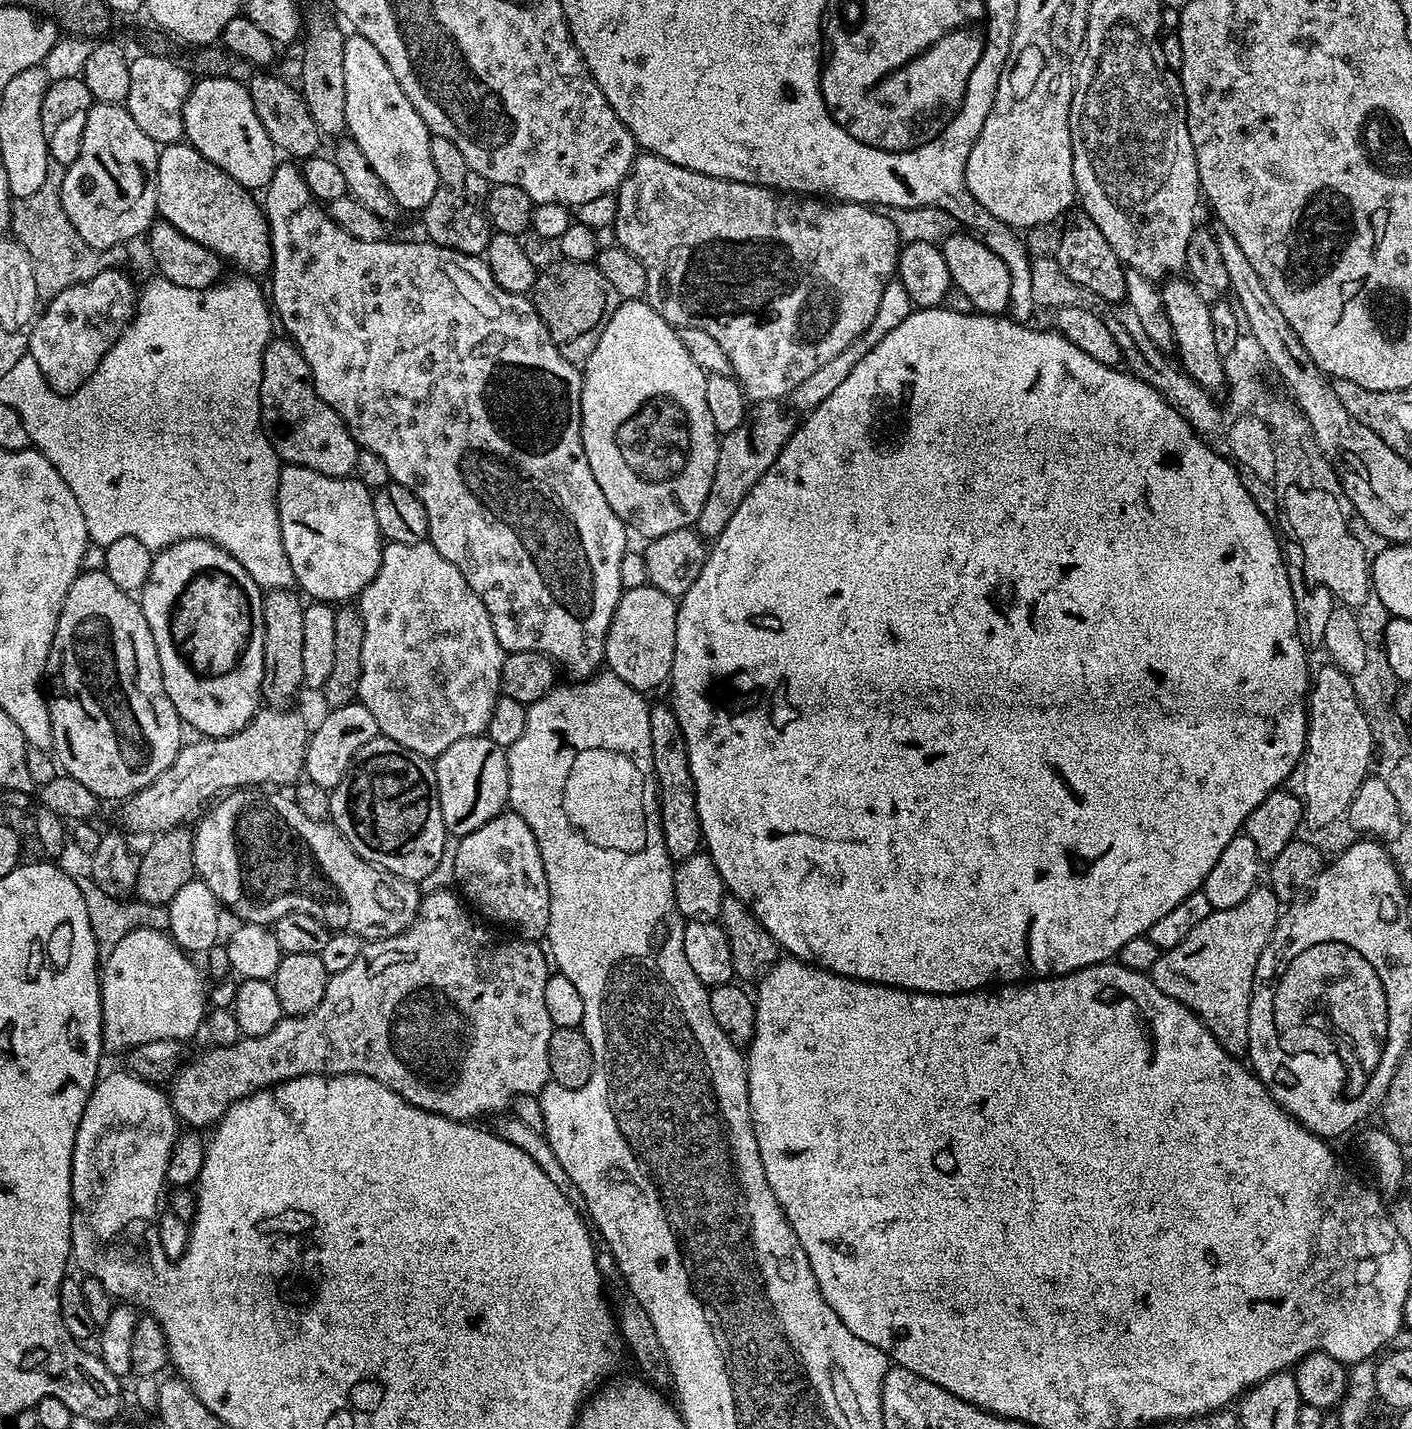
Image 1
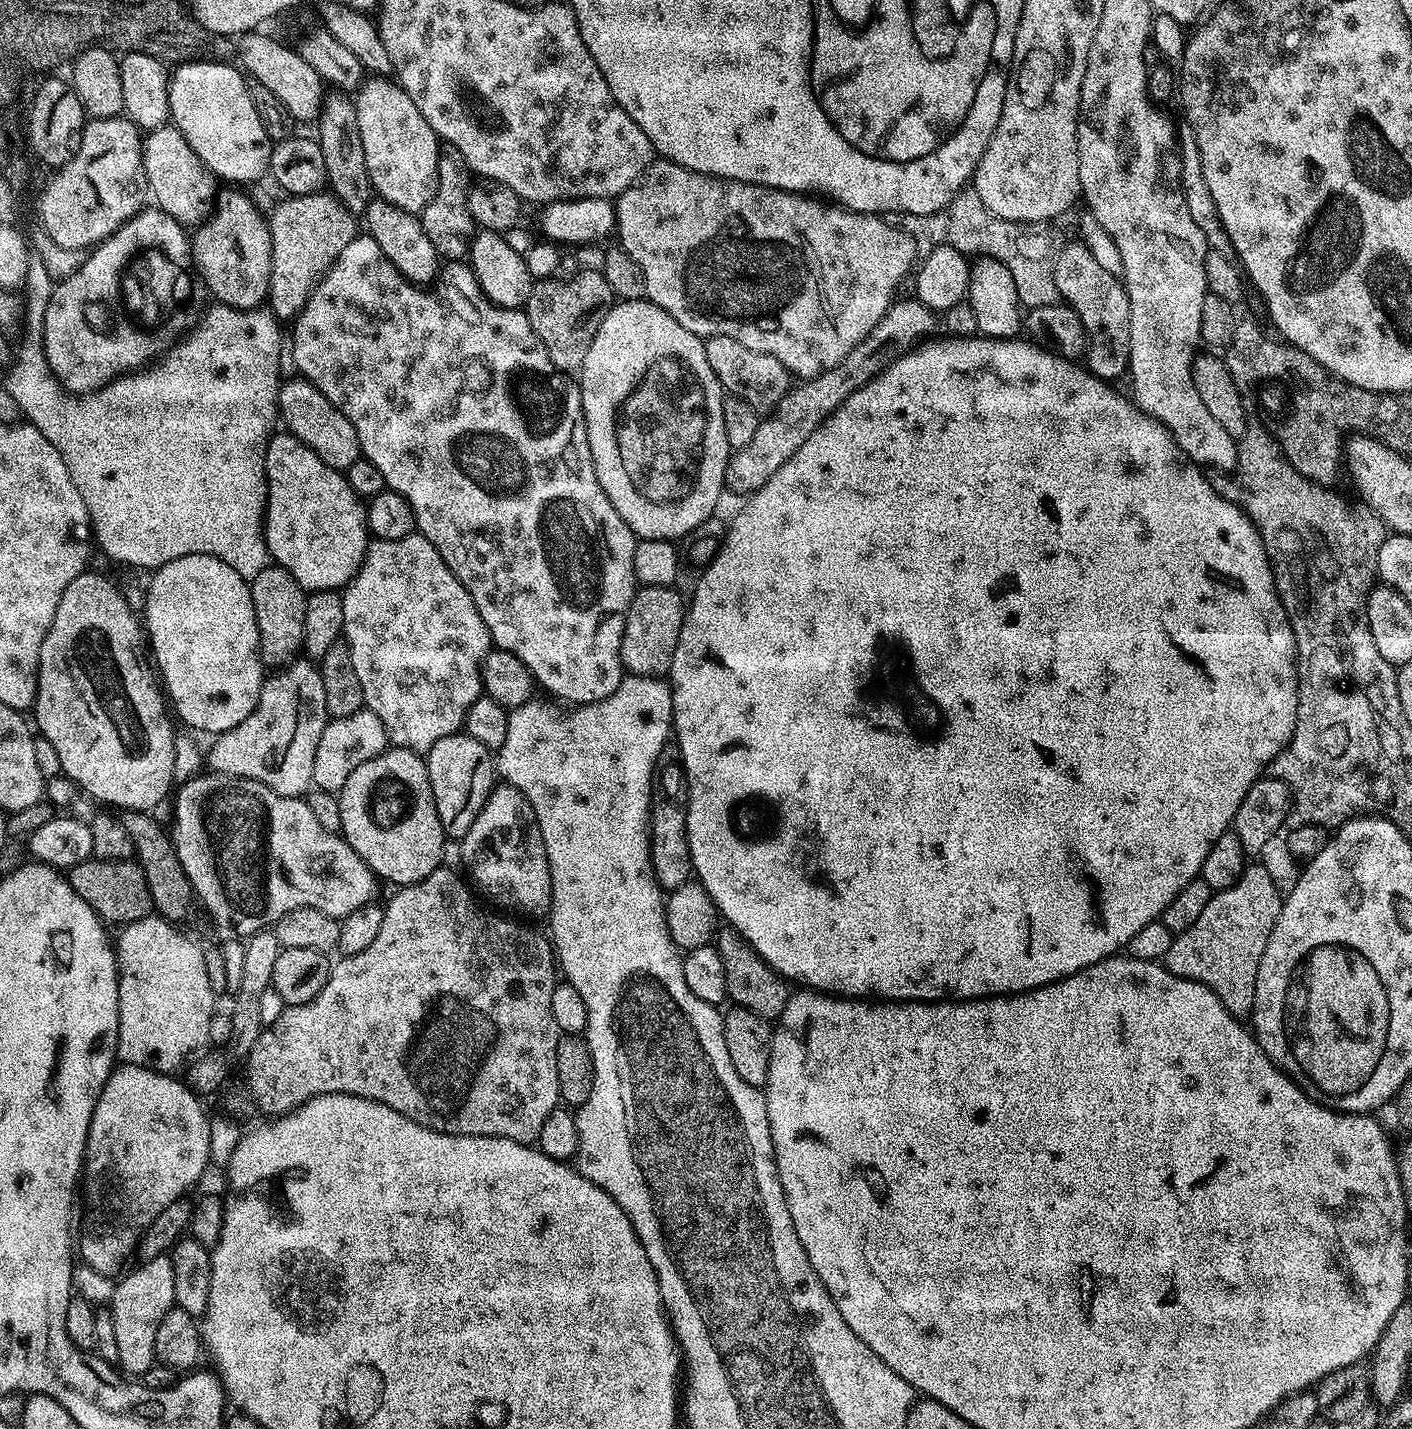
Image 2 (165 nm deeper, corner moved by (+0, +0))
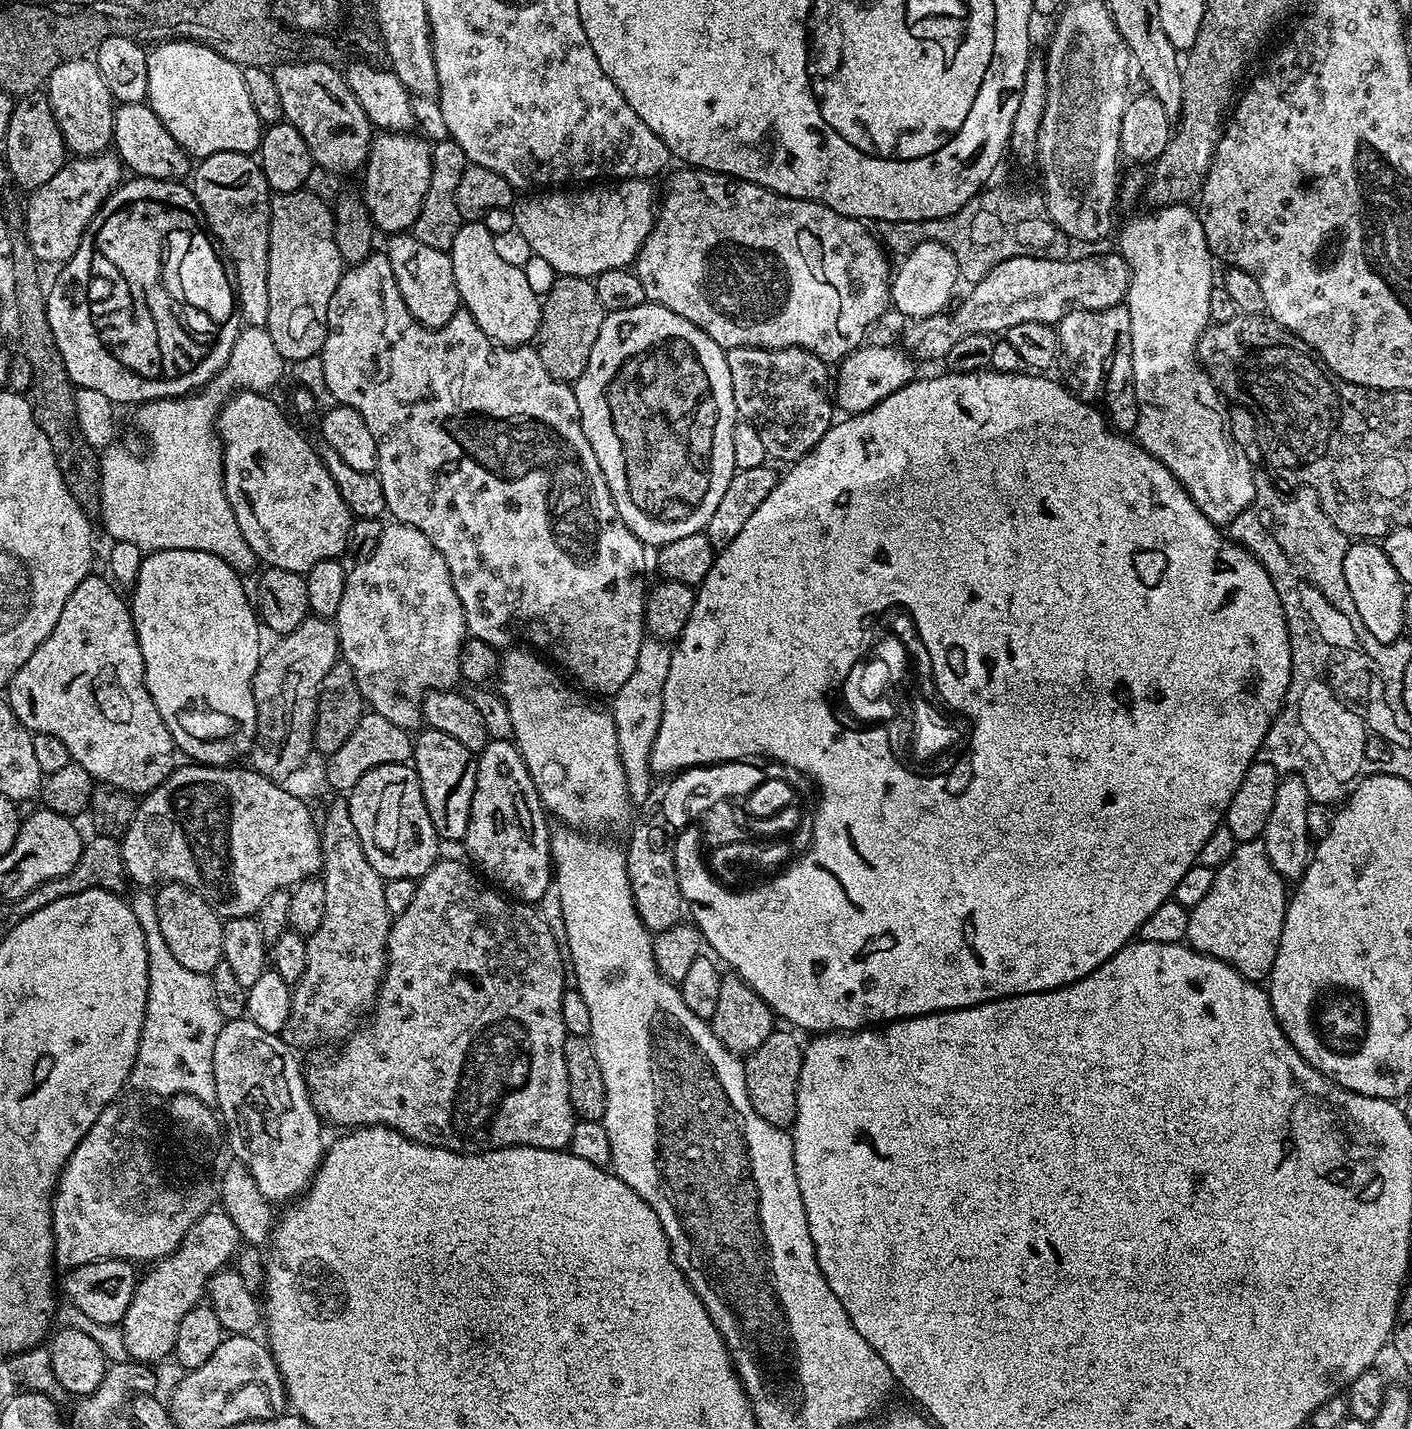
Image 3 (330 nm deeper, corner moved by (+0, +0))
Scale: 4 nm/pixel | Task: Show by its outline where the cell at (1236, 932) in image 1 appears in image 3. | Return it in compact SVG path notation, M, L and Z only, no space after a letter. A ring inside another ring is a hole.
M1263 839L1237 843L1234 854L1216 869L1210 894L1189 911L1188 947L1204 956L1225 960L1248 980L1267 981L1278 954L1282 922L1290 899L1284 887L1286 881L1274 870Z

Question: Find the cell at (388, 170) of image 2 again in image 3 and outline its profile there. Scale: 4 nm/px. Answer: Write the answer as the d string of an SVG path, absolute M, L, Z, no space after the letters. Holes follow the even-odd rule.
M381 131L379 134L373 135L372 145L368 151L368 163L362 169L364 175L364 192L362 191L362 199L364 205L368 208L368 213L372 216L372 223L377 229L384 234L404 234L412 229L414 222L418 218L418 210L422 210L422 202L426 198L426 190L430 190L430 170L432 169L432 150L429 141L419 140L418 137L412 136L408 132L386 132Z

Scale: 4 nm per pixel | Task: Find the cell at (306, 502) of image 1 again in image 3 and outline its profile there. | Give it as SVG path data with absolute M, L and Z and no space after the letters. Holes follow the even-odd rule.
M242 390L225 401L218 421L221 443L224 445L224 489L230 506L234 510L234 518L238 518L238 530L242 530L242 538L250 542L250 550L254 550L257 561L263 562L270 568L306 574L318 562L334 560L343 557L348 552L348 535L352 529L354 517L352 511L346 506L346 502L342 502L342 494L338 494L338 486L334 486L334 478L324 465L324 459L320 457L319 451L315 447L312 449L311 442L294 425L288 424L283 410L271 400L272 398L271 395L262 392Z

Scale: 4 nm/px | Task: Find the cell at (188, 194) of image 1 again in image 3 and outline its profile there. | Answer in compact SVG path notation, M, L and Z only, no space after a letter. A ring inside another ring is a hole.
M147 103L122 104L117 107L112 144L121 165L127 171L129 168L132 171L129 173L136 176L145 176L155 180L175 180L189 175L190 157L188 153L180 147L178 142L174 142L170 130L162 126L162 122Z

